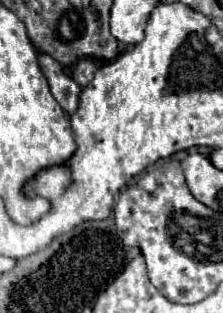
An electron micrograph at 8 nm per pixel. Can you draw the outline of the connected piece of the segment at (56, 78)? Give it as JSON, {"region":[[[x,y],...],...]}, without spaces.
{"region":[[[41,53],[41,55],[39,55],[39,65],[41,65],[43,75],[45,75],[47,81],[49,81],[51,93],[53,93],[53,97],[57,99],[57,103],[59,103],[67,113],[73,113],[73,111],[77,109],[77,101],[79,101],[81,87],[79,87],[71,77],[65,75],[61,63],[57,63],[57,59],[53,59],[51,55]]]}

